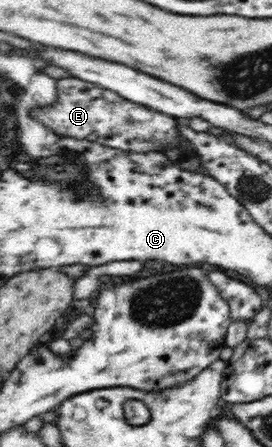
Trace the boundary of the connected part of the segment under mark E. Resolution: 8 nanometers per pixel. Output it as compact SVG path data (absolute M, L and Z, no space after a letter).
M78 78L56 80L58 100L46 108L34 108L30 115L52 129L54 133L64 137L88 139L110 148L122 151L164 151L168 146L179 147L180 132L176 130L176 120L168 114L160 114L148 110L146 106L138 106L134 102L120 98L112 90L104 90L92 82L84 82Z

